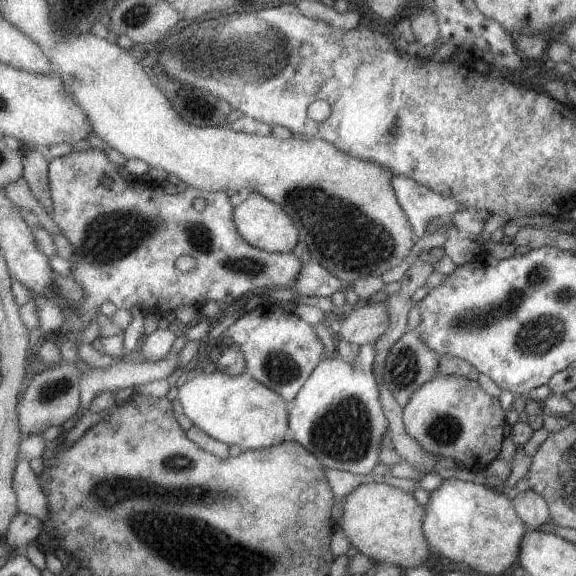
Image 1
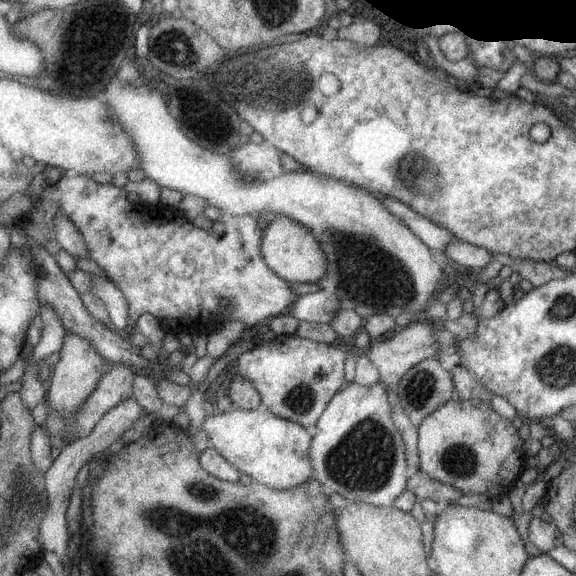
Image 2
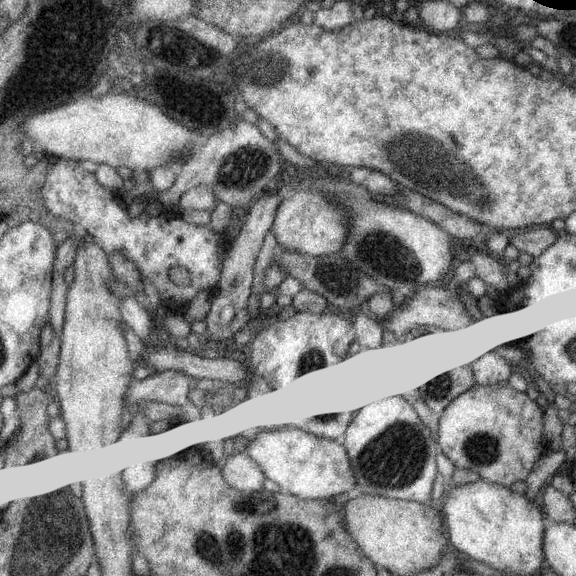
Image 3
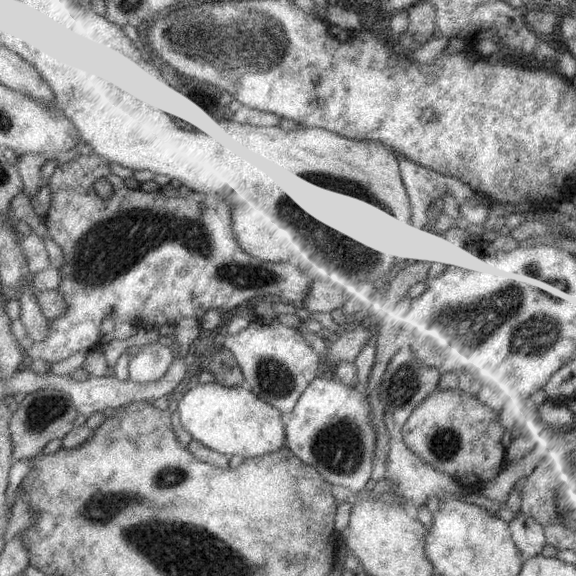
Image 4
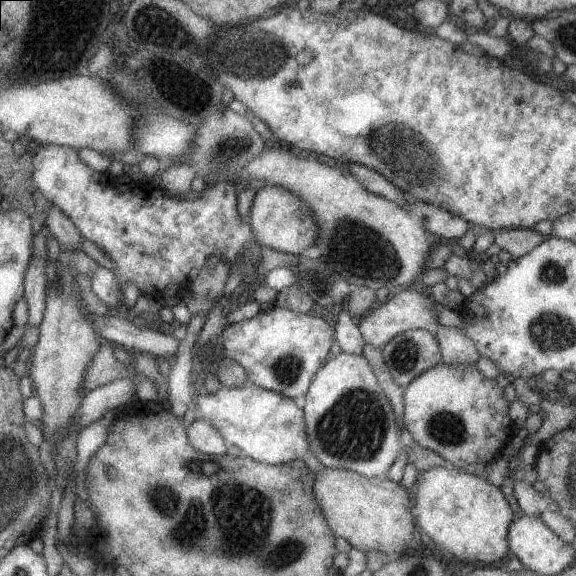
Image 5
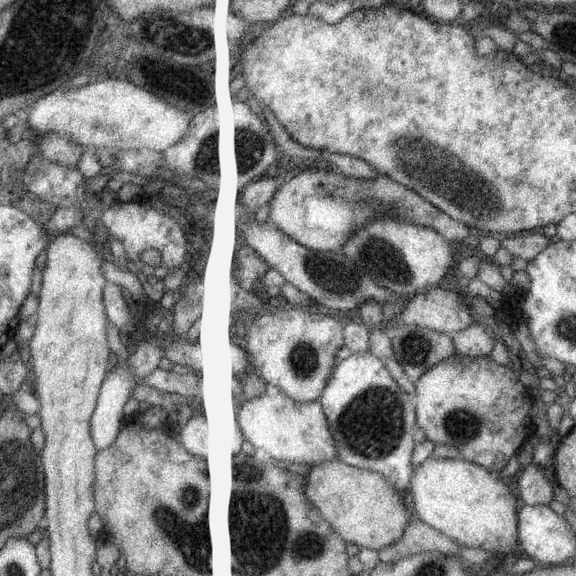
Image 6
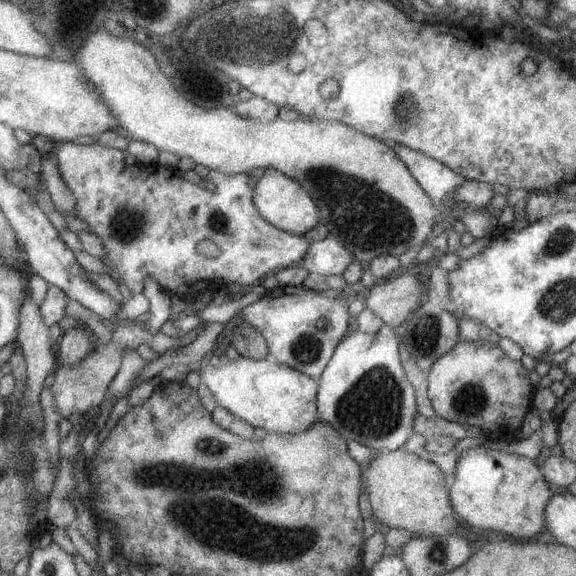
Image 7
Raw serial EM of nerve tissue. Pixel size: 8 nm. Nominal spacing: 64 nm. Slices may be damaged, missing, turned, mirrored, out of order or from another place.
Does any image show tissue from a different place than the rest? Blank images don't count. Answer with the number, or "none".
none

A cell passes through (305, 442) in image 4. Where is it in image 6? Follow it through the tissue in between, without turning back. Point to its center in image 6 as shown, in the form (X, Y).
(372, 420)

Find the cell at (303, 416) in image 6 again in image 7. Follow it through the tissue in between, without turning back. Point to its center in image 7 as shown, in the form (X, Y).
(264, 392)

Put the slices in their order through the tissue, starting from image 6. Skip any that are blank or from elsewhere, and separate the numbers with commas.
6, 3, 5, 2, 7, 1, 4

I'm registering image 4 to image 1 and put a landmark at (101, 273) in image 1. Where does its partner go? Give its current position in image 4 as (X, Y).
(99, 287)

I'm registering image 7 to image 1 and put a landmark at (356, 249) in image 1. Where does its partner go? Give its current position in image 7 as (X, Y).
(373, 224)

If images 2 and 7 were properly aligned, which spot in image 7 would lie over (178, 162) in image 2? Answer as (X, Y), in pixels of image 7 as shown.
(170, 121)

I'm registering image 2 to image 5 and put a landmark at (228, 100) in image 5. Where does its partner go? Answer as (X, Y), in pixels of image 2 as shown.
(249, 128)

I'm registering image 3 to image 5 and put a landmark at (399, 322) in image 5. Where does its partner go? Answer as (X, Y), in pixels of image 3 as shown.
(417, 318)

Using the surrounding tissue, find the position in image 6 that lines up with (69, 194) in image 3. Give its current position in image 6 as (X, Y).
(47, 178)

